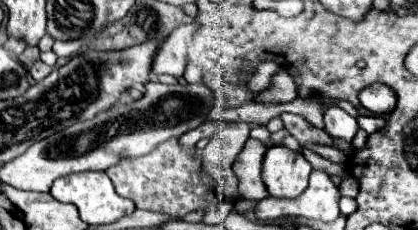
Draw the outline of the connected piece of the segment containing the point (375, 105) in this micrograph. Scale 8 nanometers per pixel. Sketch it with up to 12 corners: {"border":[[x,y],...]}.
{"border":[[382,83],[362,89],[360,105],[376,115],[392,113],[394,89]]}

